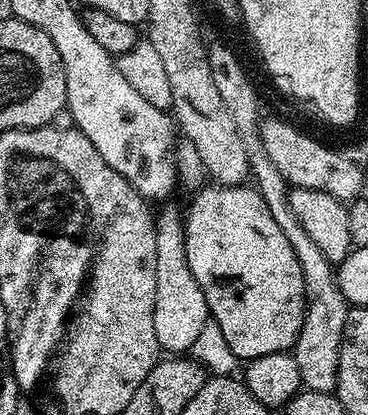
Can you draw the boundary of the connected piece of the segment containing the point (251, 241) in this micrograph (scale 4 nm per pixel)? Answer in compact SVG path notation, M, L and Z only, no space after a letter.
M208 183L199 192L189 203L188 213L186 209L184 242L186 261L190 263L190 271L194 271L194 279L198 279L198 287L202 287L202 295L206 295L211 320L222 327L226 344L241 362L247 363L253 357L271 353L289 352L300 334L306 304L302 267L294 247L290 247L290 239L286 239L282 227L274 223L266 199L262 199L256 188L247 184Z

